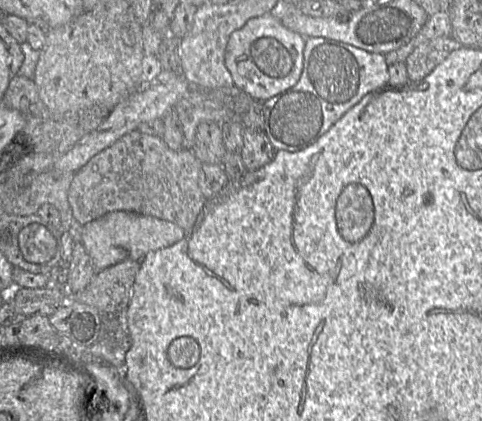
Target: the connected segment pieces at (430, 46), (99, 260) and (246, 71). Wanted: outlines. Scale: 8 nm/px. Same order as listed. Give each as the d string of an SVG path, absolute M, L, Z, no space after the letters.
M437 37L420 44L405 61L409 80L422 81L459 47L460 44L454 37Z
M112 211L83 226L81 243L96 270L103 270L124 260L142 260L151 251L171 246L186 232L171 221L127 211Z
M271 13L249 19L227 42L224 63L233 85L255 100L265 101L294 86L302 73L306 38L286 28Z

